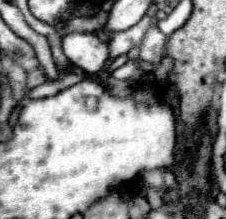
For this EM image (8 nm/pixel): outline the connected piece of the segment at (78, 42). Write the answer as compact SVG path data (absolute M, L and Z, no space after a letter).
M71 32L63 34L63 52L71 64L97 74L109 58L109 42L101 40L97 32Z

